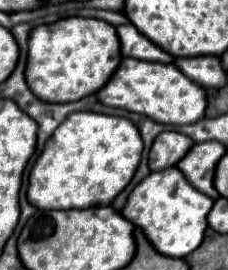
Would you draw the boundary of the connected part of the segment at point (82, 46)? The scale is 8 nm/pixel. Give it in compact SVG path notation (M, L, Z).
M69 16L31 30L25 80L39 100L75 102L83 96L95 94L111 78L119 60L117 32L111 24L97 18Z

